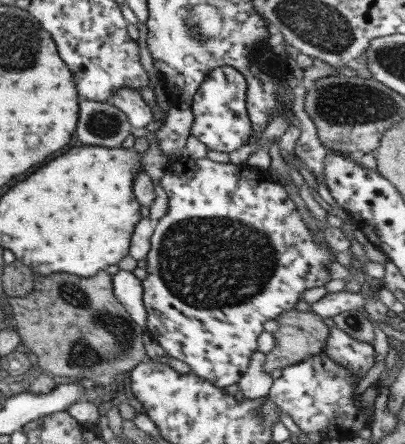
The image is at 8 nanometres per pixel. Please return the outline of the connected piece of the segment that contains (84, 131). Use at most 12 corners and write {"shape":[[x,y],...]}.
{"shape":[[80,100],[76,140],[114,148],[131,134],[109,103]]}

